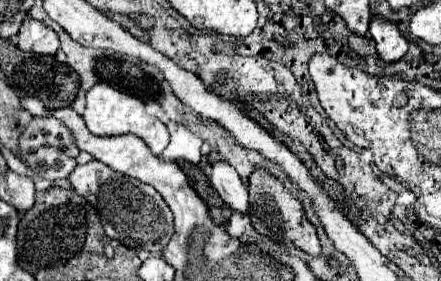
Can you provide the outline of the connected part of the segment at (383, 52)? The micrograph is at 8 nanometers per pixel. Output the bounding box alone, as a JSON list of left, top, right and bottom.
[370,17,408,63]

